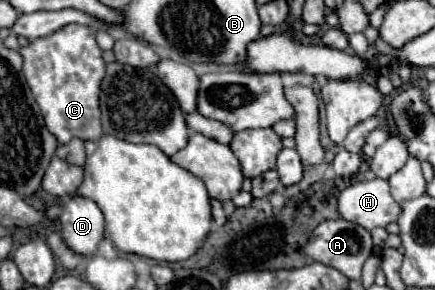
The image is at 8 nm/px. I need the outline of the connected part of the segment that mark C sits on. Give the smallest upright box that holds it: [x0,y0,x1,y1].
[19,24,105,144]

